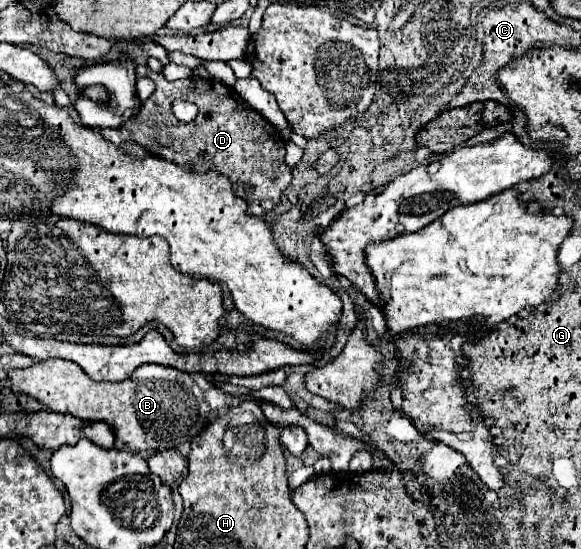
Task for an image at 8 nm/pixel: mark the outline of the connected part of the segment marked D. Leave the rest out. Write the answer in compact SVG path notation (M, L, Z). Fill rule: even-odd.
M138 66L136 70L138 76L150 76L156 84L156 90L152 94L150 104L144 106L144 110L140 110L140 114L126 122L120 130L102 130L102 136L110 142L114 142L116 146L122 146L122 142L136 142L138 146L142 146L144 150L148 150L154 156L162 156L166 160L174 160L176 164L190 164L194 166L194 170L220 170L220 174L228 176L234 184L234 188L244 186L242 196L248 202L248 214L250 216L260 216L264 212L270 212L272 208L278 206L280 202L280 194L284 188L288 188L290 180L292 180L292 170L284 160L286 154L286 144L282 140L282 136L278 134L278 130L266 122L256 110L252 110L230 86L216 82L216 80L198 80L194 76L184 78L184 80L176 80L176 82L168 82L162 74L150 72L148 66ZM174 100L188 100L194 102L198 106L198 116L192 122L180 122L176 120L176 116L172 114L170 106Z

